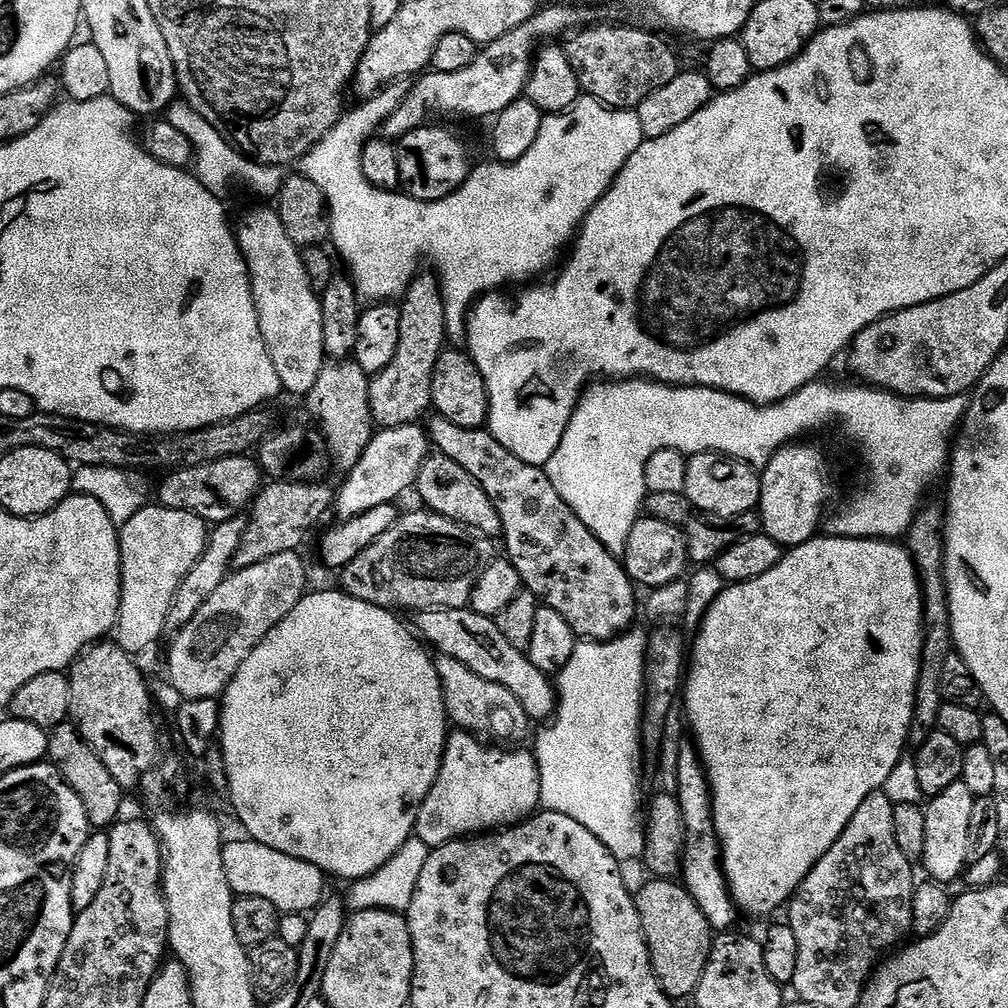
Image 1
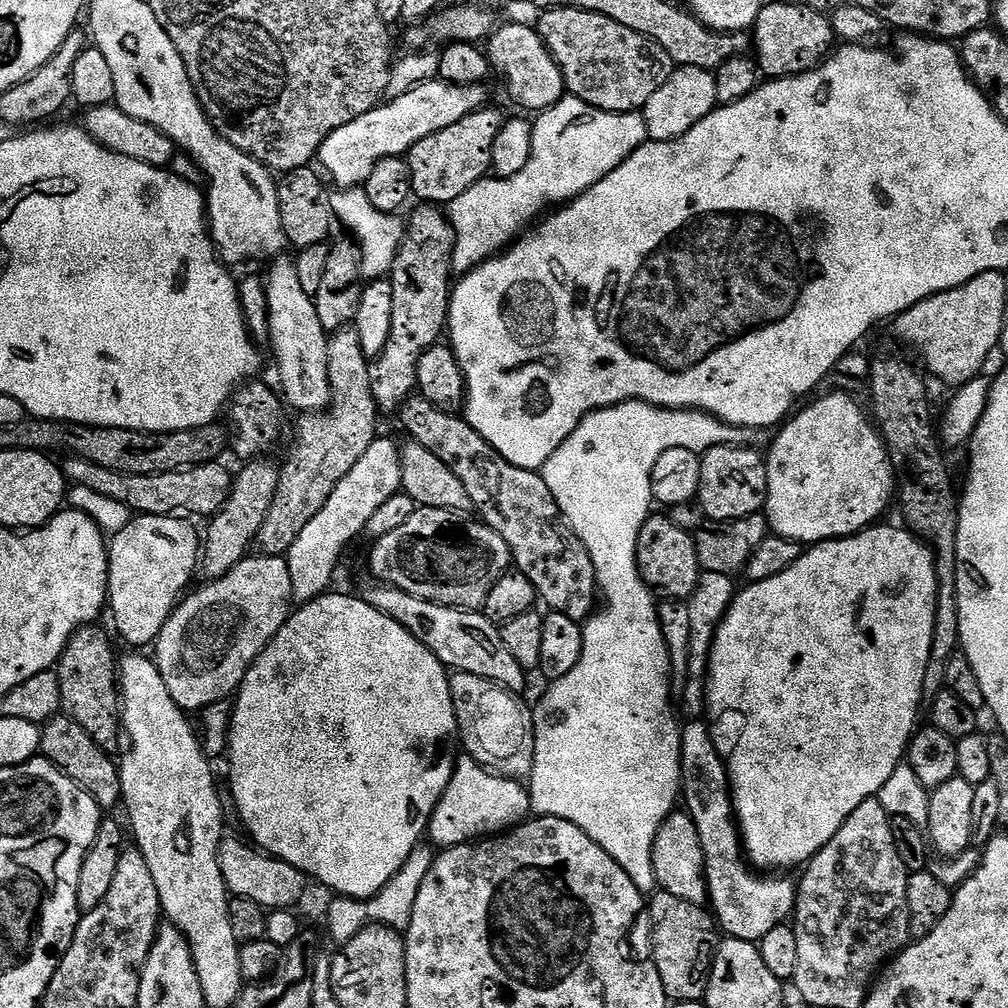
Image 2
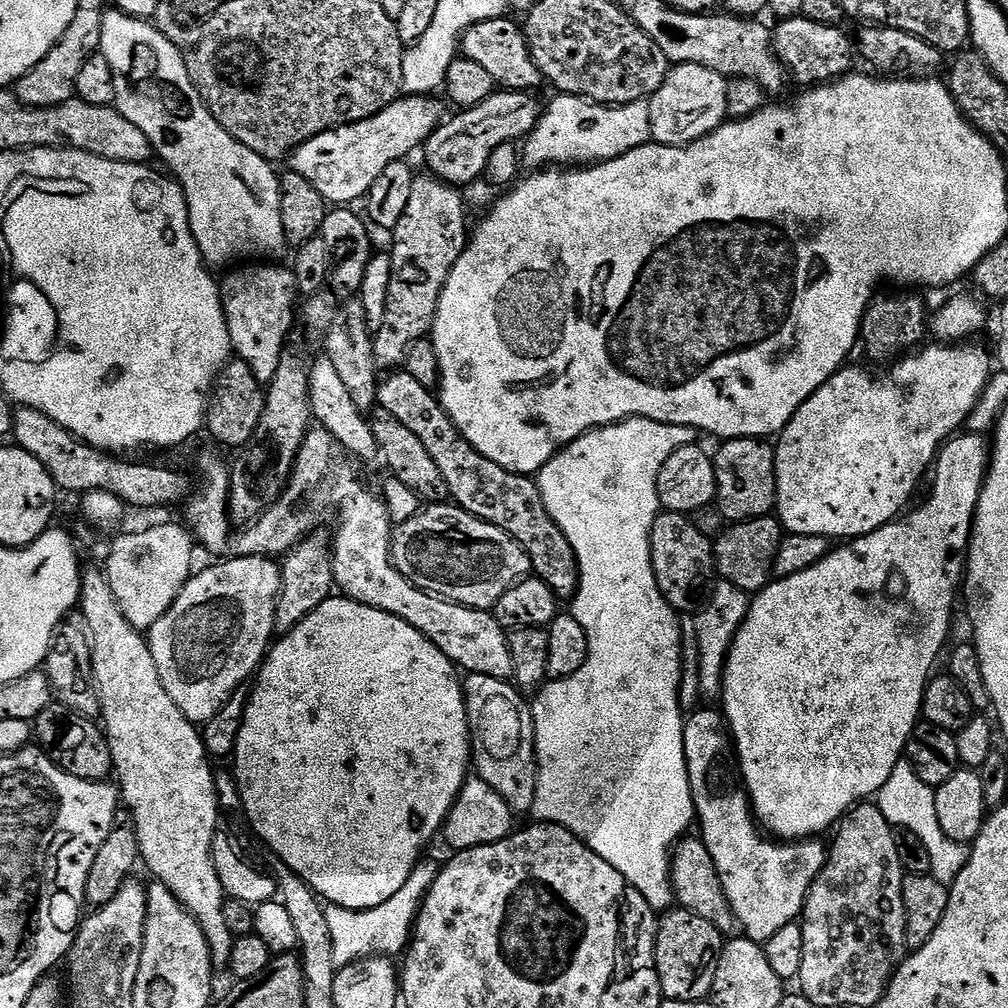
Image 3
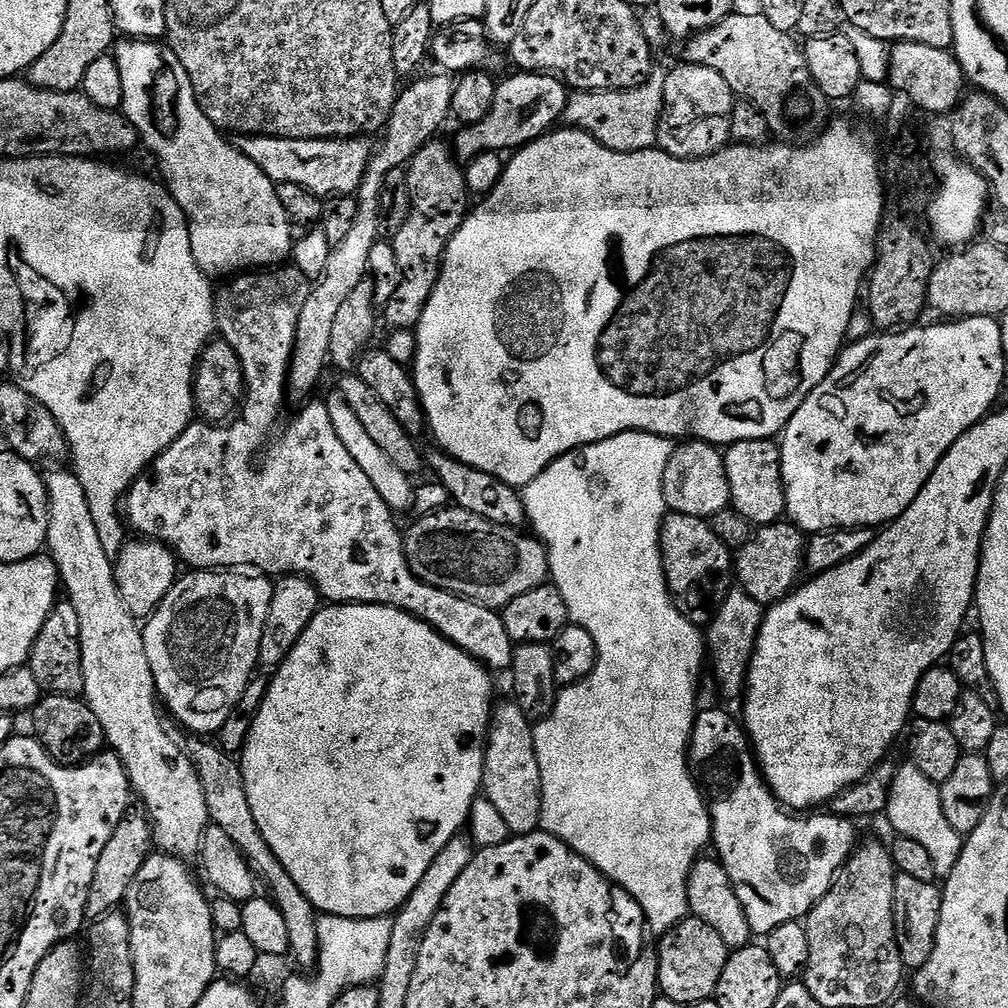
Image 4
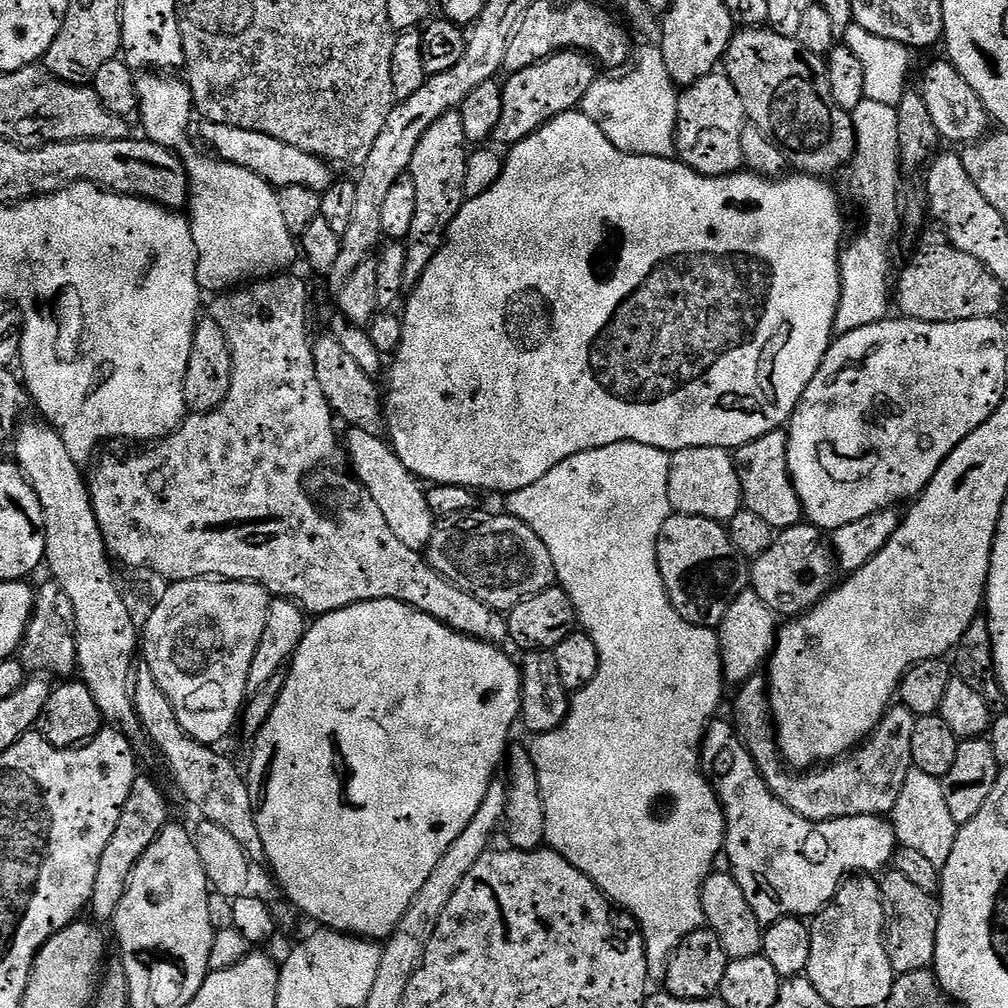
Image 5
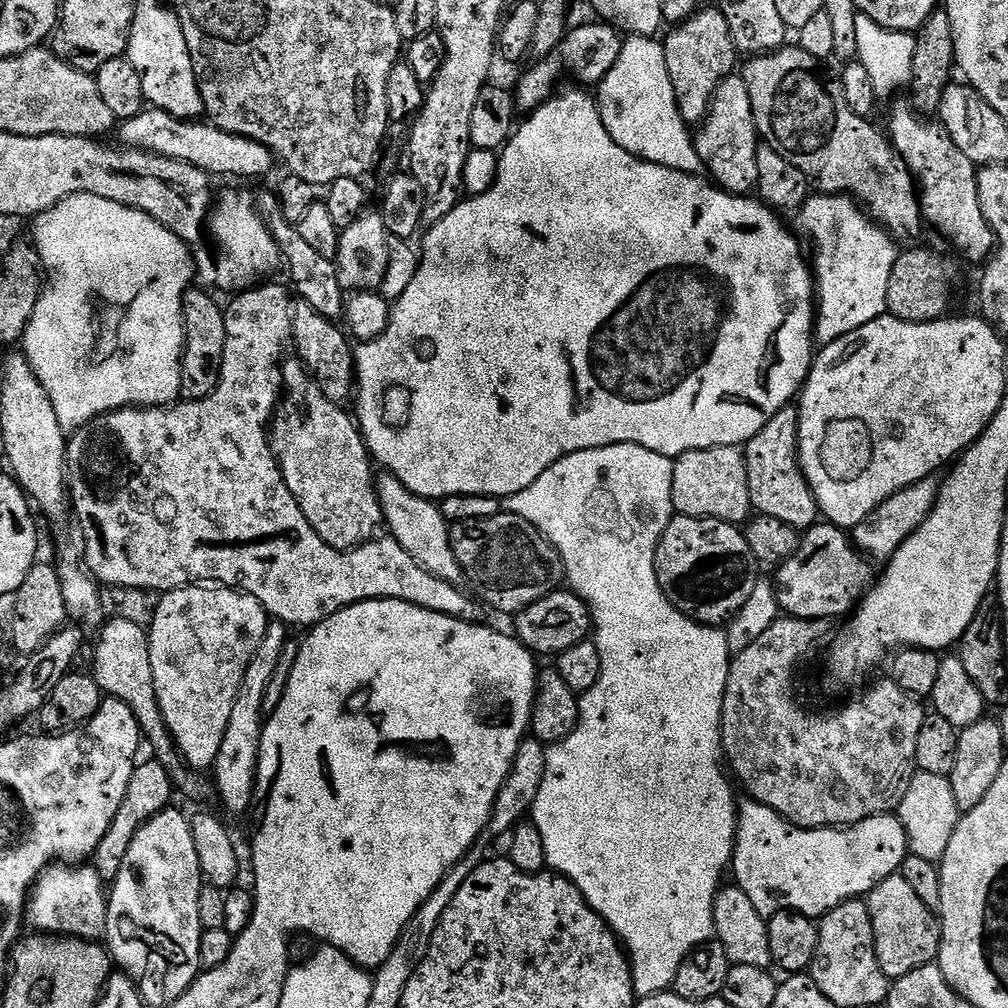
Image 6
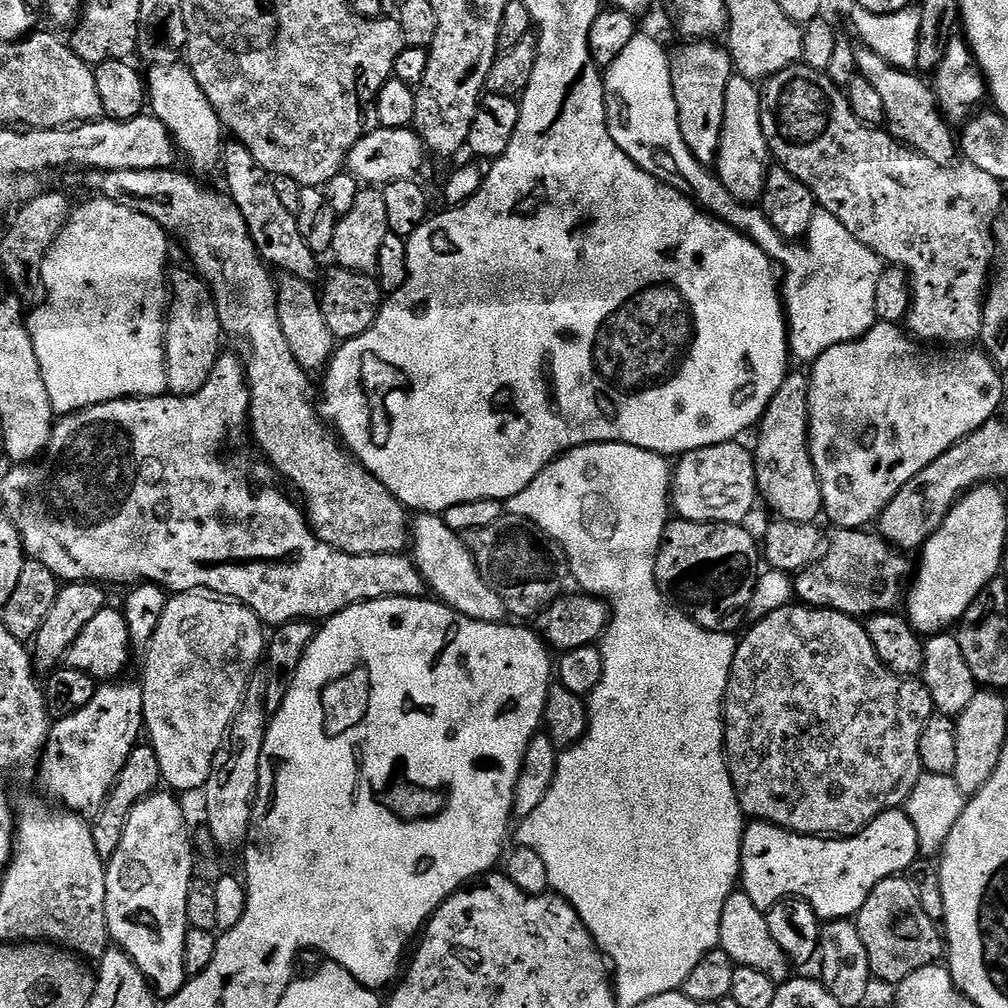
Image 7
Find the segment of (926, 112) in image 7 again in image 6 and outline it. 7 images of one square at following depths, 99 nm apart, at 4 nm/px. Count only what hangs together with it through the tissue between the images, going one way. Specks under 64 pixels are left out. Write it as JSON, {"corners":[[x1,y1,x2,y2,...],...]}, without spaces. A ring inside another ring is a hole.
{"corners":[[904,98,891,101,892,109,888,112,886,135,892,141,892,147,895,148,900,159,906,162,906,166,912,172,918,185,918,199,923,219,927,223,929,220,966,259,987,261,994,251,994,237,982,214,982,206,978,198,978,182,976,181,978,165,970,162,970,158,966,158,966,154,962,154,962,150,954,146,954,138,944,129,943,124,927,115,921,115,907,99,900,99]]}

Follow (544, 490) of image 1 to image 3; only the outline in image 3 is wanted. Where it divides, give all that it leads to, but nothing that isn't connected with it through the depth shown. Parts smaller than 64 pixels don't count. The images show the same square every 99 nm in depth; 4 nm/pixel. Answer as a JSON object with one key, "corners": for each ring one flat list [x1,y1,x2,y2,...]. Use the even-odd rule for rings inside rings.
{"corners":[[392,370,385,376,388,377,385,380,383,377,379,381,376,390,377,405,390,410,390,414,394,414,394,418,398,418,398,422,402,422,402,426,407,426,422,441,422,446,426,446,430,458,434,458,434,466,442,470,442,478,448,487,449,497,456,507,465,508,471,516,477,516,480,520,490,522,504,532,508,532,510,538,514,538,514,542,518,542,518,546,526,550,534,575,542,582,546,582,546,586,550,586,552,593,561,601,571,601,576,595,577,588,580,587,580,567,576,564,576,552,570,546,566,534,562,534,562,530,550,518,542,502,539,483,531,475,522,472,507,472,505,468,498,466,498,462,490,462,490,458,478,454,478,450,474,450,474,446,470,446,470,442,462,438,462,434,446,414,446,410,441,406,437,393,433,389,422,386,422,382,410,378,410,374,403,370]]}

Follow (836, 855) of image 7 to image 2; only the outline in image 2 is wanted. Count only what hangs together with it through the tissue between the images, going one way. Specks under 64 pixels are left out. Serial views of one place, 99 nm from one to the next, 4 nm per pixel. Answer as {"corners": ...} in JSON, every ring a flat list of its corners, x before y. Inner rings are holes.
{"corners":[[703,719,689,720,683,725,680,734,680,782,682,800,686,810,698,826,698,838,702,838,704,851,704,873,708,876,708,904,716,917,719,931,734,940,759,942,774,930,774,926,785,923,796,911,797,885,787,880,784,874,761,874,750,867,746,859,736,809,732,802,732,786,728,775,725,757,720,757]]}

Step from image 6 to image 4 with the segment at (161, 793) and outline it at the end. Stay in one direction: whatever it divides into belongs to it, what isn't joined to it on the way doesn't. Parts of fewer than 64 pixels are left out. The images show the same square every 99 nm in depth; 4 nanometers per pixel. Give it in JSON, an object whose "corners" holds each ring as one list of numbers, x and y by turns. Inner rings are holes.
{"corners":[[129,807,122,822,118,822,118,826,114,829,114,834,110,834,110,842,106,842,106,850,102,850,102,855,98,858,98,866,94,870,94,882,90,882,90,894,86,898,86,910,84,911,84,915,89,921,101,920,108,913,117,911,127,901,130,882,134,882,138,870,142,870,146,858,153,855,153,852,152,821,148,819,143,807]]}

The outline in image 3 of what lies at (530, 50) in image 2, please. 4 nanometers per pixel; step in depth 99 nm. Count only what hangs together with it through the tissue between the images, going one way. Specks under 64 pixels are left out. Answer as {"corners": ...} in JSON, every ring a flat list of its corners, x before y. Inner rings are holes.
{"corners":[[510,19,482,21,470,26,460,37,460,52,463,59,479,62,501,89,510,92,530,92,539,89,542,77,530,54,528,39,524,37,523,27]]}

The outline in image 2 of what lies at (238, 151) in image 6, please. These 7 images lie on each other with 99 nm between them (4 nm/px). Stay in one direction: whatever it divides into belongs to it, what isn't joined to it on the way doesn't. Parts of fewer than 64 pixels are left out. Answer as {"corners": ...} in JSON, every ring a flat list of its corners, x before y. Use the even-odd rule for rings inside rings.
{"corners":[[439,78,414,86,409,92,402,94,402,98,381,103,366,114,362,114,362,118,354,118,354,122,346,122,346,126,334,130,334,134,330,134,330,138,326,138,326,142,320,144,319,167,323,169,333,185,336,183,337,189,360,188,370,178,370,170,374,170,374,166,378,166,382,158,404,156,418,142,422,142,422,138,430,138,430,134,438,130,446,130,446,126,454,126,454,122,462,122,466,114,474,114,479,108,485,107,489,103,486,89,484,84,462,86]]}

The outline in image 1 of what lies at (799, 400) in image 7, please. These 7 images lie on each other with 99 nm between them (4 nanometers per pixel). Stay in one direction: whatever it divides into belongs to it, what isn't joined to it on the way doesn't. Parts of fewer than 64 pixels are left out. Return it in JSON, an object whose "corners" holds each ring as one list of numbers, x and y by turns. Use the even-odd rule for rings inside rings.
{"corners":[[697,452,688,456,683,493,697,513,720,522,732,522,728,520,736,520,747,512,757,511,760,502,760,472,746,462,725,456,722,452]]}

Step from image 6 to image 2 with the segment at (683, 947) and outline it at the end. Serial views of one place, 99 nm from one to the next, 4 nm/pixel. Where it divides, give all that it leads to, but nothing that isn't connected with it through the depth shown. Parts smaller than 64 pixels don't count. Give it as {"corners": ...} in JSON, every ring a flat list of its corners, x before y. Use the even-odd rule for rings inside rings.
{"corners":[[627,400,621,404,615,404,609,408,599,408,596,412,590,413,576,427,574,434,570,434,570,438,566,438,566,442,562,442,562,446,558,446,558,450,554,450,554,454,542,469,546,486,550,486,550,494,554,494,562,514,568,520,568,525,576,531,578,538,582,538,582,546,586,546,586,550,590,550,590,558,594,562,594,570,596,571,598,596,602,603,598,610,593,611,592,615,583,621,582,658,578,658,578,666,574,666,574,670,570,670,570,674,551,681,547,685,548,689,545,690,544,697,537,702,536,708,534,704,531,709,532,725,534,726,534,766,530,777,532,812,536,816,553,816,554,818,562,818,566,822,574,822,574,826,578,826,578,830,582,830,590,838,594,838,594,842,598,842,598,846,602,846,602,850,606,850,606,854,610,854,610,858,614,858,614,862,618,862,618,866,622,866,622,870,626,870,626,874,630,874,634,886,638,886,641,894,652,894,657,891,654,862,652,861,654,838,667,816,671,812,677,811,678,801,682,796,680,782,680,734,682,728,674,715,674,706,672,710,674,699,671,692,671,658,668,657,666,638,663,637,660,625,657,597,649,588,648,583,640,577,636,561,638,534,654,508,652,499,654,462,658,462,658,458,662,458,662,454,666,454,666,450,674,450,675,448,685,448,691,452,703,454,708,449,723,444,752,446,757,443,756,436,758,436,757,429,733,428,725,420,711,416,708,412,699,412,697,408,659,408,641,400]]}

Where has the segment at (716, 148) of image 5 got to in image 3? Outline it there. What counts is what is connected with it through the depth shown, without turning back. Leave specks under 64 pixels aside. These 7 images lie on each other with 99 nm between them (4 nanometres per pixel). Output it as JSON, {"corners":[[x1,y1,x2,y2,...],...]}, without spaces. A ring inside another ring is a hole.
{"corners":[[672,66,662,86,658,87,657,92,648,100,652,140,658,144,683,148,685,144,693,144,695,140,710,135,715,128,729,119,726,110,727,85,725,76,706,66]]}

